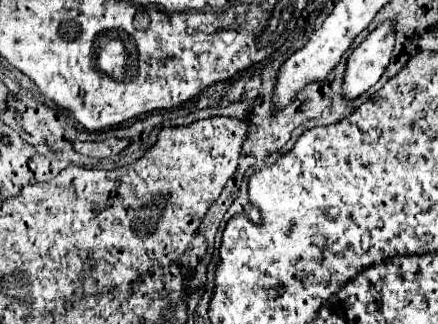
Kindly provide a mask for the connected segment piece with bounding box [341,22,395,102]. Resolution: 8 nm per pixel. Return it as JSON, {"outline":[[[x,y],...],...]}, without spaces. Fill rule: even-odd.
{"outline":[[[383,22],[351,52],[345,66],[341,96],[351,102],[367,92],[385,72],[395,44],[395,26]]]}

